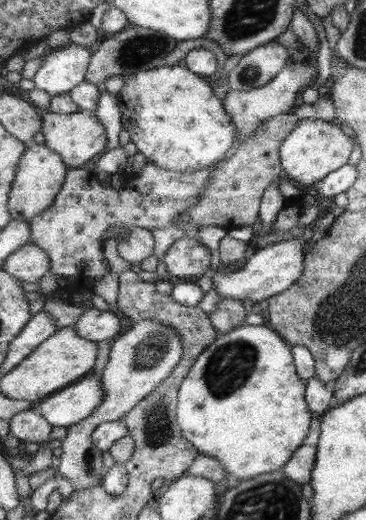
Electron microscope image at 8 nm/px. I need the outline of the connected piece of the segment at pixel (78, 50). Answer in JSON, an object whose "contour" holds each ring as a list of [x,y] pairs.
{"contour":[[[69,43],[61,48],[47,50],[42,57],[42,66],[33,75],[35,87],[51,96],[68,94],[84,82],[93,55],[90,52],[92,49]]]}

